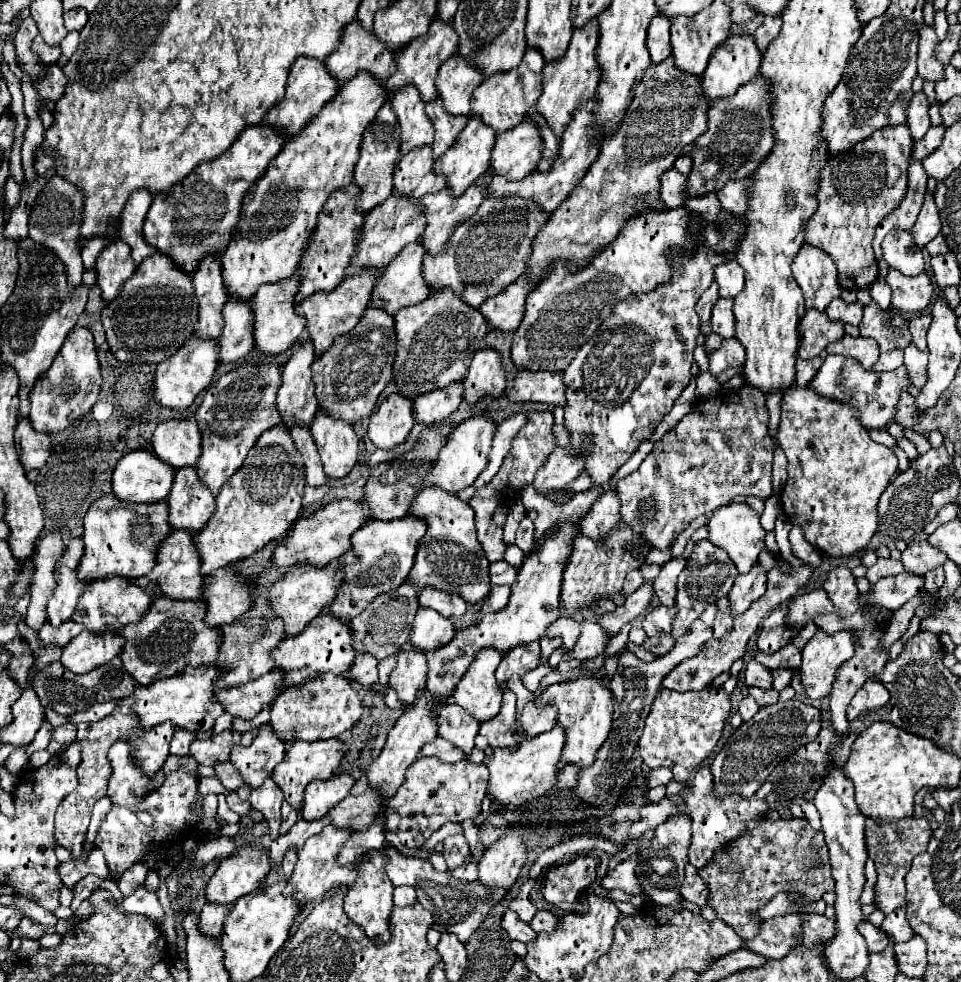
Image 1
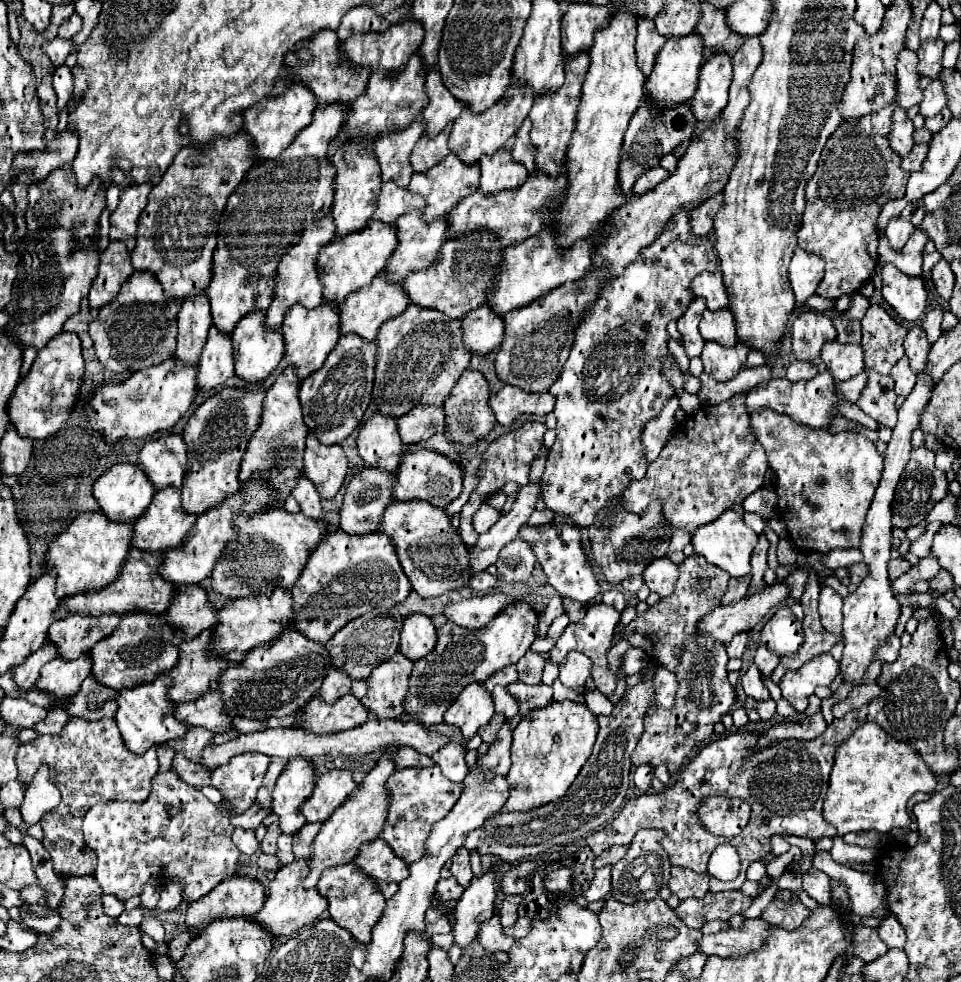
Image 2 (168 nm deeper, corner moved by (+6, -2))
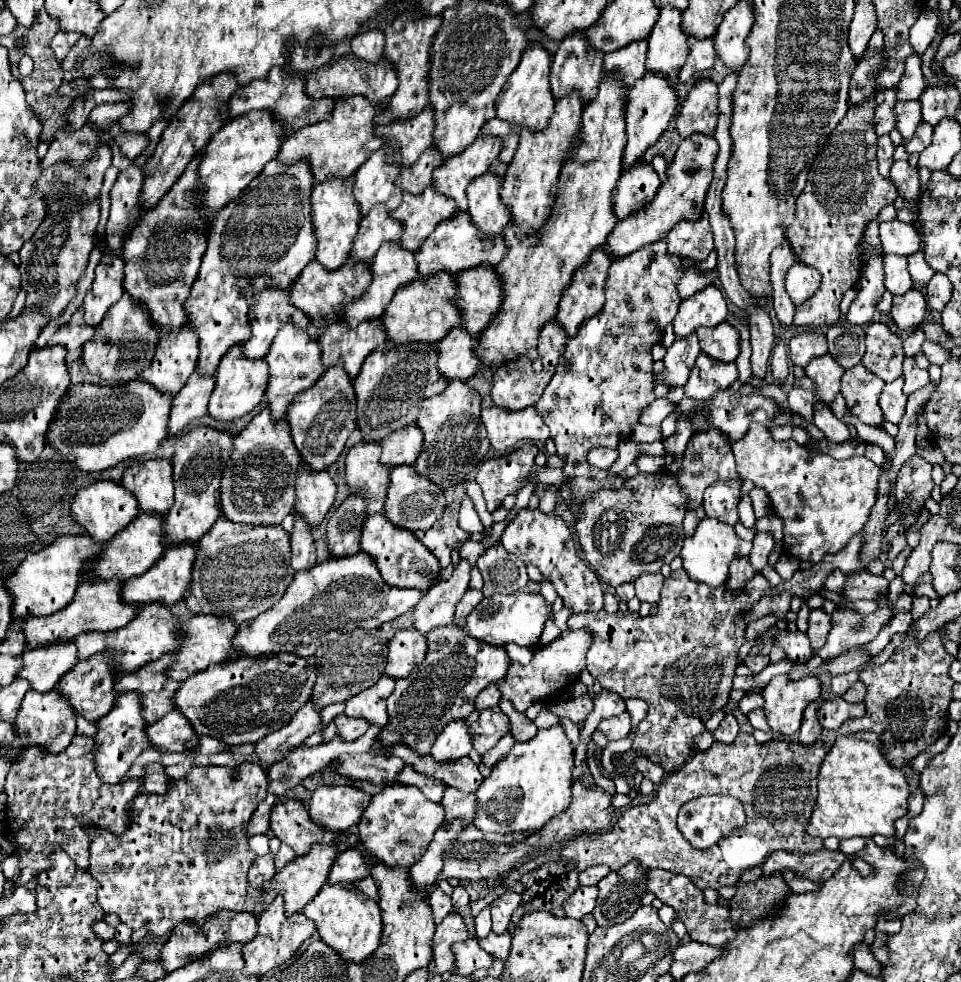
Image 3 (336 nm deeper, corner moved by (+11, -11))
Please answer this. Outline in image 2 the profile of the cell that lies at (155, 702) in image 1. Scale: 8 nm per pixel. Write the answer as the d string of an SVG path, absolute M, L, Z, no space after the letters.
M160 674L160 678L156 678L156 682L136 686L132 690L120 690L118 692L118 698L116 698L118 710L116 710L114 718L118 722L124 744L134 754L142 754L152 744L166 744L166 742L178 740L178 738L182 738L186 734L188 726L184 726L184 722L180 722L174 716L176 704L172 700L168 700L168 690L170 688L172 688L172 678L168 678L166 674Z

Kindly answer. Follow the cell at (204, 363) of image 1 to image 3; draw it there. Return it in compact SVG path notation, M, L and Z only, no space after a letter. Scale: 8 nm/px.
M143 381L113 387L71 383L67 397L61 399L59 411L47 429L47 443L63 461L75 463L75 467L85 473L111 469L125 459L149 455L161 445L167 435L171 399L173 395L159 393Z

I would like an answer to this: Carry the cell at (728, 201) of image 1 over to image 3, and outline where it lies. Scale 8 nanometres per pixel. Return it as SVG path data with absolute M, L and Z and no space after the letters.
M707 213L697 221L681 221L667 235L669 255L689 257L693 261L703 261L713 251L713 231Z

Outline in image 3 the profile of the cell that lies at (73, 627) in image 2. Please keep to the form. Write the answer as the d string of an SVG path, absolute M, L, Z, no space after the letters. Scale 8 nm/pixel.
M71 641L53 643L41 649L25 651L23 669L17 677L23 677L31 683L31 689L47 693L59 683L59 679L77 663L77 651Z

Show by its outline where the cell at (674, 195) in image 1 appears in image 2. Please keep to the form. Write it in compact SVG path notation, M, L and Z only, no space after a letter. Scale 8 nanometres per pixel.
M654 166L652 170L646 170L634 184L634 196L640 196L648 190L654 190L656 184L660 184L664 178L668 178L668 170L664 170L662 166Z

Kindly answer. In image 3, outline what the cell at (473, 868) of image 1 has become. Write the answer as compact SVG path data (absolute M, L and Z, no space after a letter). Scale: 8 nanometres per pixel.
M439 887L429 895L429 903L431 903L431 909L433 909L433 919L435 919L435 923L441 923L441 921L453 911L453 907L451 907L451 897L445 895Z

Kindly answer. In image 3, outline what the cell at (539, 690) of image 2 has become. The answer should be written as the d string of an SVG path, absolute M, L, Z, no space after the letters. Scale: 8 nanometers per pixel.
M501 701L499 707L501 707L501 711L509 717L509 723L511 723L511 735L513 735L515 743L527 741L527 739L533 739L533 737L535 737L537 727L535 727L533 721L529 721L529 719L525 717L525 713L515 713L509 701Z

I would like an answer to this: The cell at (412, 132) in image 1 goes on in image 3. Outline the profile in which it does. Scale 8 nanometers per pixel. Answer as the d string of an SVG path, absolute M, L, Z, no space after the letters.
M377 153L377 161L367 161L355 173L353 195L359 203L361 215L367 215L373 205L383 203L389 211L402 203L402 191L395 187L395 177L399 175L397 165L385 163L387 153Z

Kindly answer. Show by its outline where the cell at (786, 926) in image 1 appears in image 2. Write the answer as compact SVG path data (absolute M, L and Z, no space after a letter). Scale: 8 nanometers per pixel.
M762 918L746 920L742 930L724 930L718 934L704 936L700 940L700 950L708 956L744 956L760 948L770 934L770 924Z

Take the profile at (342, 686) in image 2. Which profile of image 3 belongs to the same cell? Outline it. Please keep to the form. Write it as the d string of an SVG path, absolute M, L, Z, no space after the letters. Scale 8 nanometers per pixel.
M309 701L293 715L291 723L287 723L279 731L273 731L271 735L255 743L255 753L259 755L259 765L263 767L265 773L269 773L269 769L275 763L285 761L293 749L297 749L311 733L319 729L319 723L321 723L319 715L321 711L317 711Z

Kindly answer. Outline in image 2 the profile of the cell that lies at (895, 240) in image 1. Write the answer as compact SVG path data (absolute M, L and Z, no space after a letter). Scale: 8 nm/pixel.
M892 218L886 226L886 238L894 250L902 250L912 232L914 232L914 224L902 218Z

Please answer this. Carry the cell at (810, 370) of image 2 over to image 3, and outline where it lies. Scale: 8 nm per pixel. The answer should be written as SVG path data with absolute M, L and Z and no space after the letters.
M791 387L789 389L789 409L797 413L799 417L807 419L809 423L813 421L813 393L805 391L801 387Z

